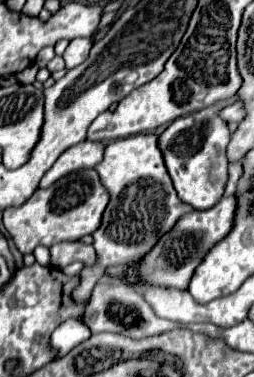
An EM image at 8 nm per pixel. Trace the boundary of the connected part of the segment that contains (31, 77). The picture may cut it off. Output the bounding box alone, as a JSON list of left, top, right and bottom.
[17,63,39,84]

